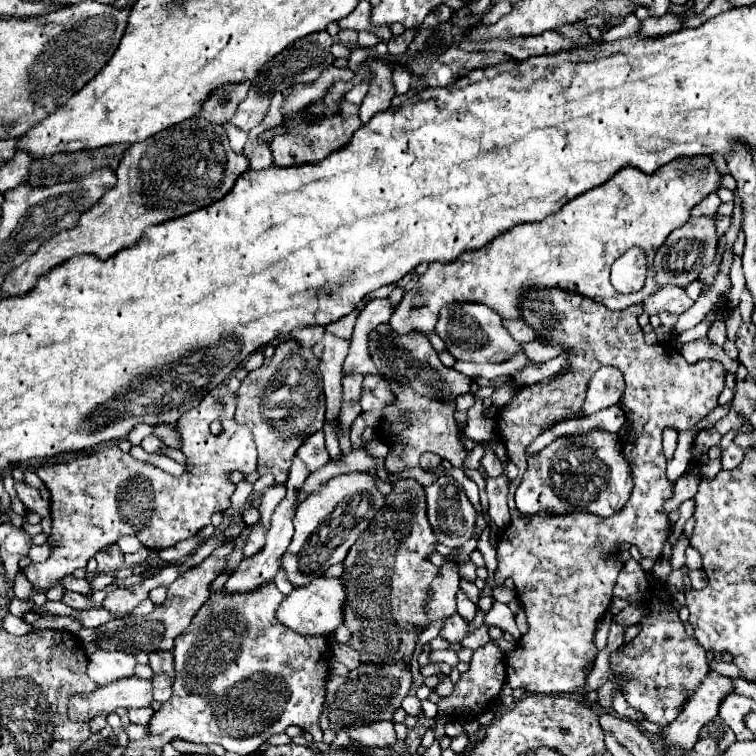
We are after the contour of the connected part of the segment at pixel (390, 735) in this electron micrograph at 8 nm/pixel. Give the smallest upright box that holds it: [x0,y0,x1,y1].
[344,720,396,748]

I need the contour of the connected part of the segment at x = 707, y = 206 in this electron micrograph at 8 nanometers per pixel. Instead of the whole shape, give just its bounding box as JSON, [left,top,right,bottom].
[692,192,720,218]

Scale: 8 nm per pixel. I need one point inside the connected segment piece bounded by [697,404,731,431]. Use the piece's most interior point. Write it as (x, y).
(719, 412)

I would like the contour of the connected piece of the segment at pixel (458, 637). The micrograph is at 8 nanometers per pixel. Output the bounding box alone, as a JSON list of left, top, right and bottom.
[440,614,468,644]

